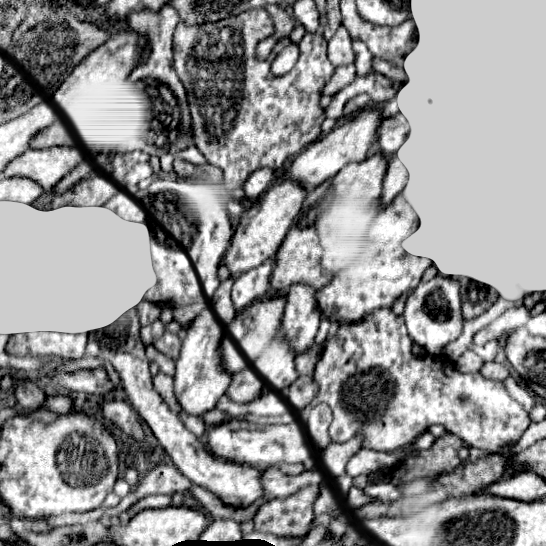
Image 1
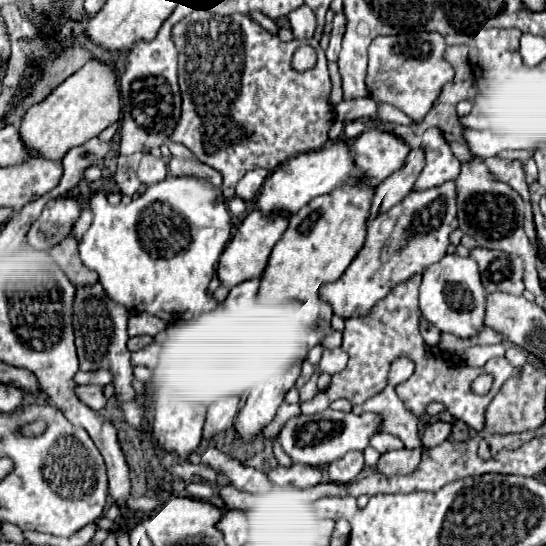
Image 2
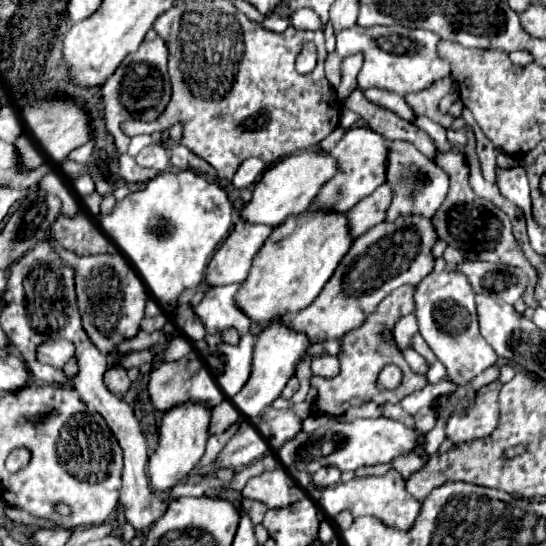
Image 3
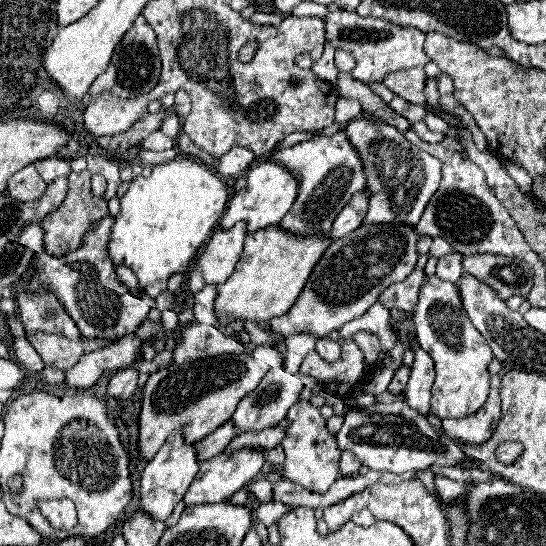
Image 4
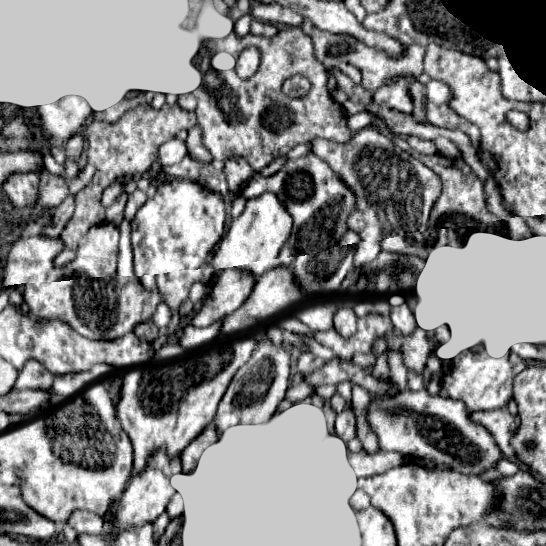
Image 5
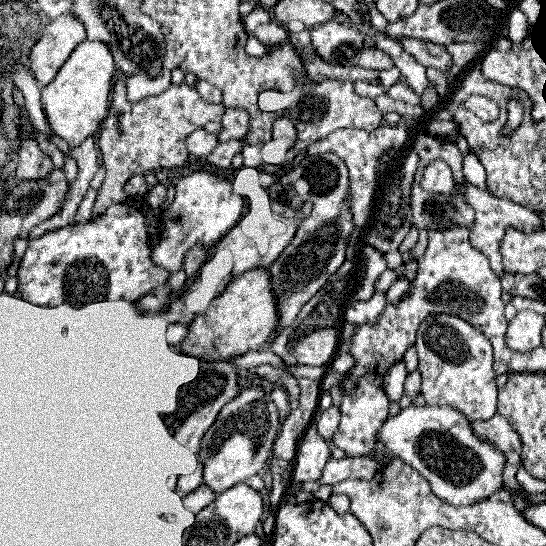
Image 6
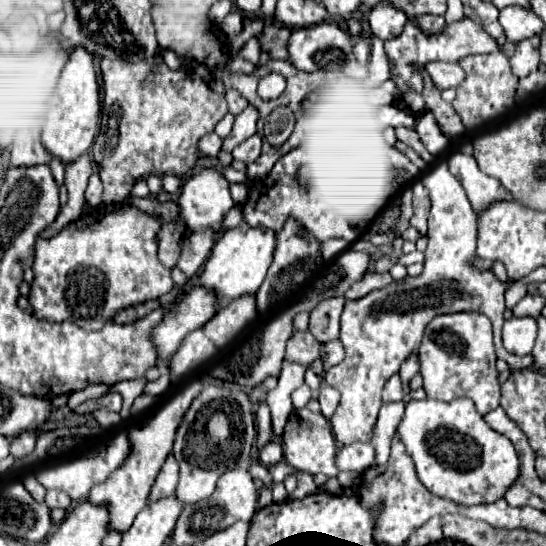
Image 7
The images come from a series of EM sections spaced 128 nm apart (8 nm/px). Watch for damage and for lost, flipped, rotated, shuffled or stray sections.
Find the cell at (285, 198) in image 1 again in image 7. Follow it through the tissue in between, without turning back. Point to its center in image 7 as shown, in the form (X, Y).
(192, 314)

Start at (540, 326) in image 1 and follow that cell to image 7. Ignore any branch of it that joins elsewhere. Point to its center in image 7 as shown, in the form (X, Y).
(520, 334)

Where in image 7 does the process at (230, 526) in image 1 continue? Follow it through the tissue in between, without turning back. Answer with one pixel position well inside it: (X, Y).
(229, 543)

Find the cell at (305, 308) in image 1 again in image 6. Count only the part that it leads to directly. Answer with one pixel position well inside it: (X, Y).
(238, 445)

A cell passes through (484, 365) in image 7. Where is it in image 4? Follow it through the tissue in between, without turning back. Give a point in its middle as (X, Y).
(462, 356)

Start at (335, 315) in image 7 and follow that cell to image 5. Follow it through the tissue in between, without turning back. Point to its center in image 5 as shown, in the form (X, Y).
(345, 324)

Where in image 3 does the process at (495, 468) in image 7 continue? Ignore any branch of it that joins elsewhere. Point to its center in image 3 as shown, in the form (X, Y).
(362, 442)

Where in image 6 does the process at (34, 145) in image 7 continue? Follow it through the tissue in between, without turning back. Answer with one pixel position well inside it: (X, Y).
(32, 165)

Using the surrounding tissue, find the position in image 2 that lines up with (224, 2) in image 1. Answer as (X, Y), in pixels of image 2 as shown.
(225, 7)

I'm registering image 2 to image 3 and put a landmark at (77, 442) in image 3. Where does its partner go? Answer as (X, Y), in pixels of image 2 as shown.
(63, 457)

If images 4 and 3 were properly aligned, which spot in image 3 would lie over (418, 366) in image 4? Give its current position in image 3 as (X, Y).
(423, 374)

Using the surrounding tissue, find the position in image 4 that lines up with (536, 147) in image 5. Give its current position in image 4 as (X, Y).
(532, 130)

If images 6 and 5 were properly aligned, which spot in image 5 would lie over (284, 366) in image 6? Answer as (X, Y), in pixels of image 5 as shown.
(280, 338)

